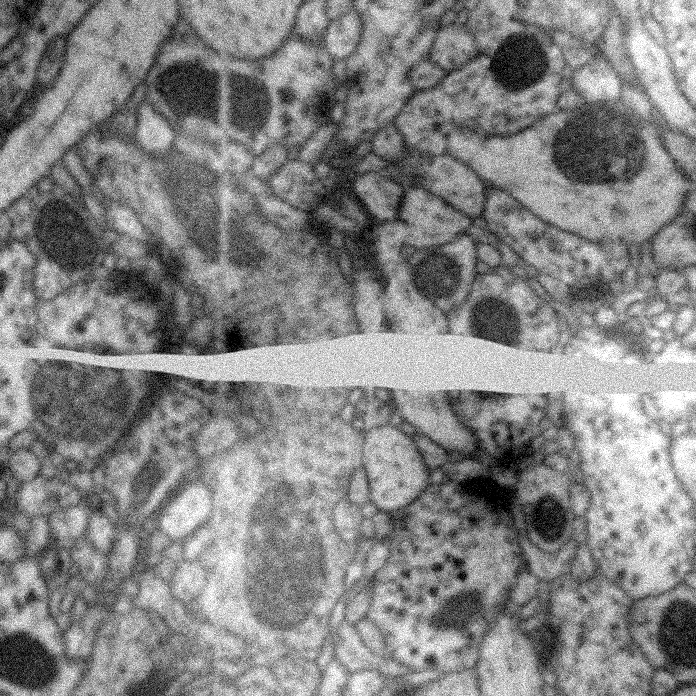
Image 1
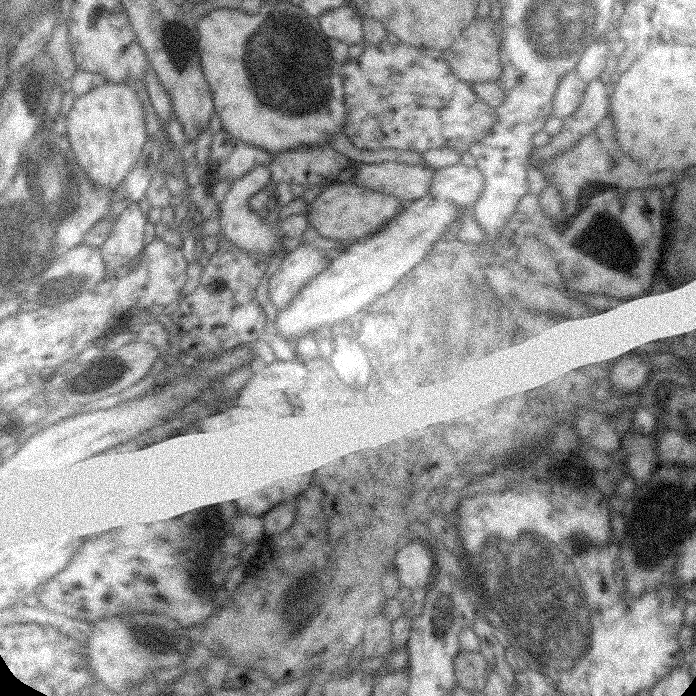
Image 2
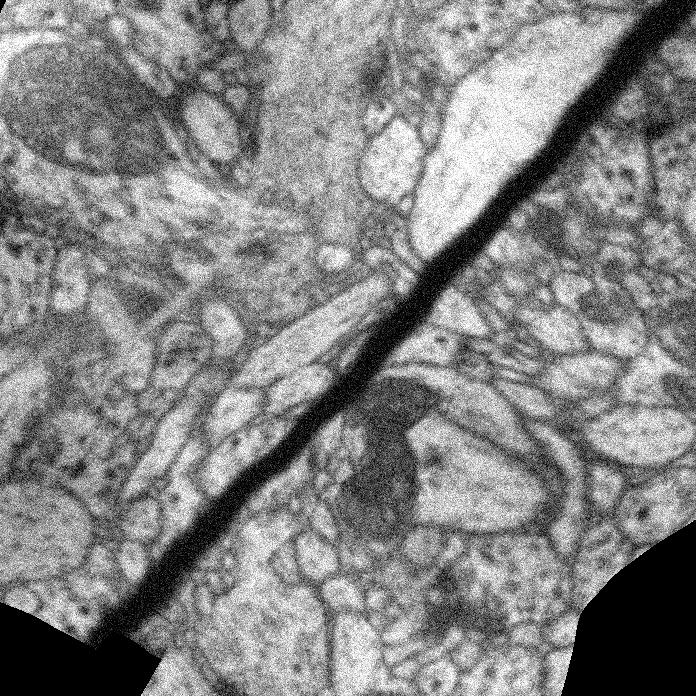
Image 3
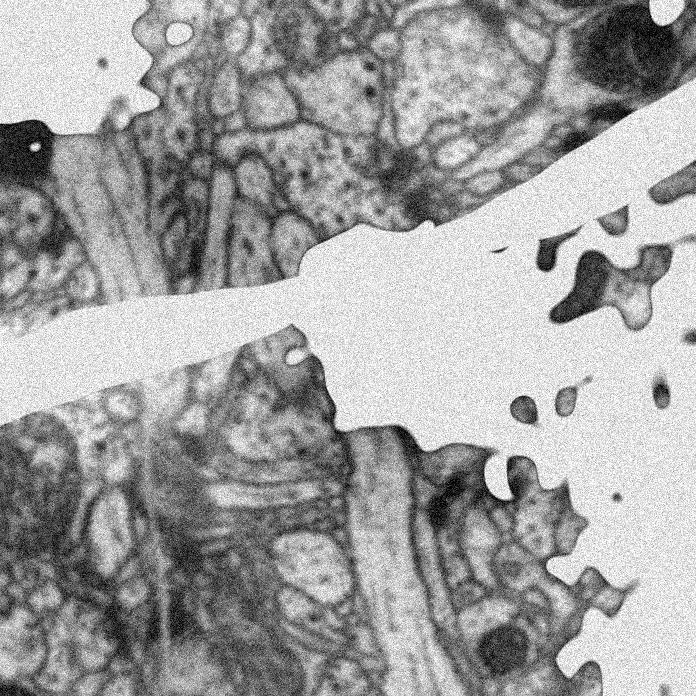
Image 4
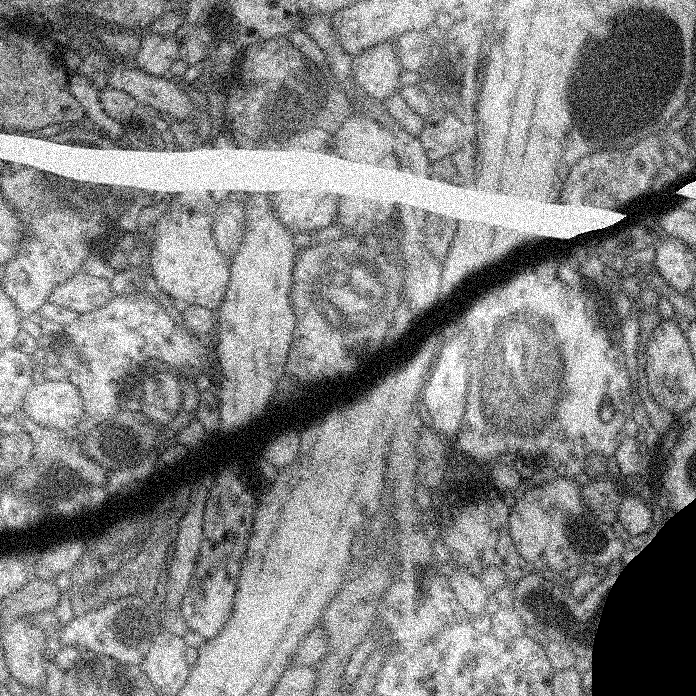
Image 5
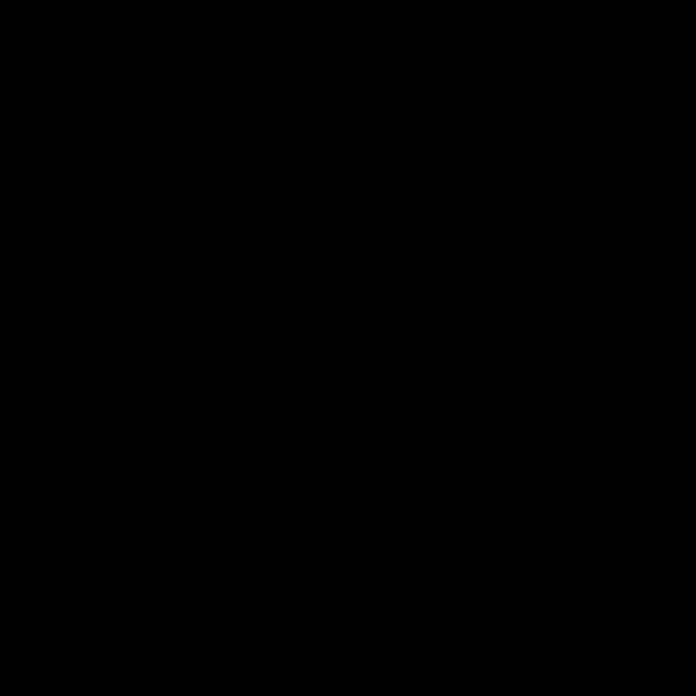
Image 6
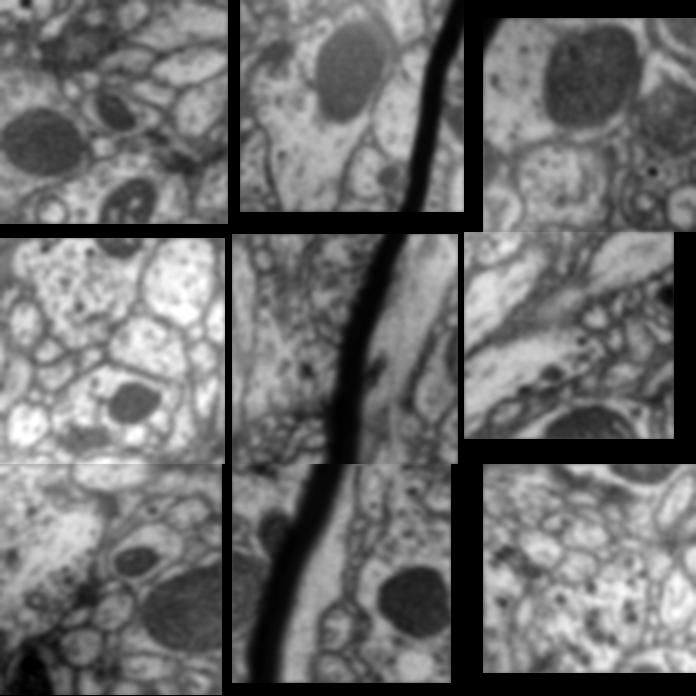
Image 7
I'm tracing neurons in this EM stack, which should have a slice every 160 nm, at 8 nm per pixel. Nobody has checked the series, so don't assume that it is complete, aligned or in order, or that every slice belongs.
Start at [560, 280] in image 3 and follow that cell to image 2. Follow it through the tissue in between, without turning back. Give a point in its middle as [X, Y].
[123, 244]

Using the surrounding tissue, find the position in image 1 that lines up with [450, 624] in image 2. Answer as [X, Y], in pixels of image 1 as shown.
[118, 529]

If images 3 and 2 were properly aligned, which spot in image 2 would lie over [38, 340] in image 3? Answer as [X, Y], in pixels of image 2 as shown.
[640, 362]

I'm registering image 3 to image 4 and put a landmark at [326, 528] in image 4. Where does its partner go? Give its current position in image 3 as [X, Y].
[392, 210]

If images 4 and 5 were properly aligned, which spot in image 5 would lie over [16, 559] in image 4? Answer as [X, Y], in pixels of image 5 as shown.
[533, 455]

